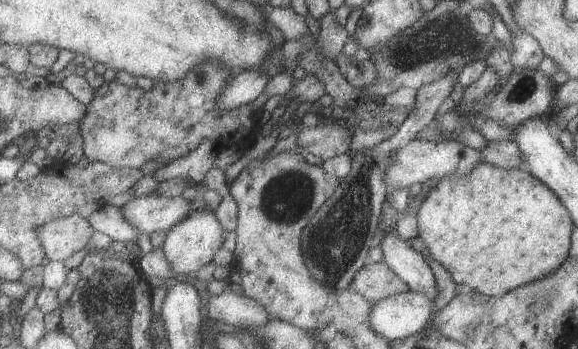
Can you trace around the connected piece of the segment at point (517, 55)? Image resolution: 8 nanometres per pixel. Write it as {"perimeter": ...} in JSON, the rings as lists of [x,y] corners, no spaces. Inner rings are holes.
{"perimeter":[[[520,27],[510,33],[512,43],[514,43],[514,49],[511,53],[512,65],[516,67],[516,70],[538,68],[545,56],[538,41]]]}

